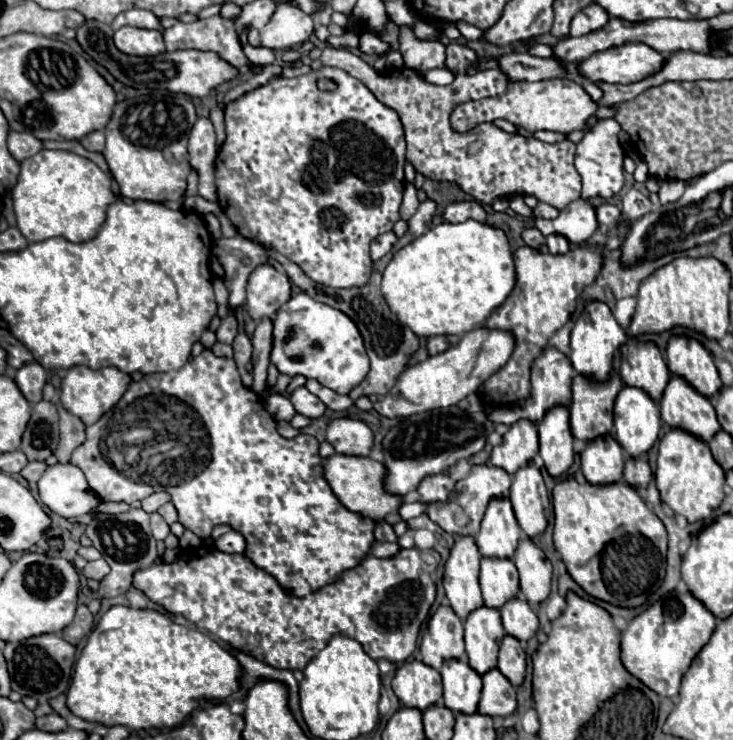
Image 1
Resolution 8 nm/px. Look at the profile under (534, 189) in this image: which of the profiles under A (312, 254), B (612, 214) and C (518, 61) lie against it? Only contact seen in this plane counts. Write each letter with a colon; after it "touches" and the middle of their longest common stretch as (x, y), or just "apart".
A: touches (375, 98)
B: apart
C: touches (504, 74)

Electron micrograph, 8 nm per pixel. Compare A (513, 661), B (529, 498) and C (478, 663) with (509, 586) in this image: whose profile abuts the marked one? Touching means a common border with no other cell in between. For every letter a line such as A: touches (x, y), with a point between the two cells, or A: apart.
A: apart
B: apart
C: touches (491, 607)

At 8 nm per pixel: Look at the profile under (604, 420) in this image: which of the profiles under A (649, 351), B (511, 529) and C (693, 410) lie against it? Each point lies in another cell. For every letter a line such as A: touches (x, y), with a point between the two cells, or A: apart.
A: touches (620, 377)
B: apart
C: apart

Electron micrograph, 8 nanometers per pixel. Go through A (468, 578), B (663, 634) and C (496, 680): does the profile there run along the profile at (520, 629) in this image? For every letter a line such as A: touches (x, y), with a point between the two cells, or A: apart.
A: apart
B: apart
C: apart

